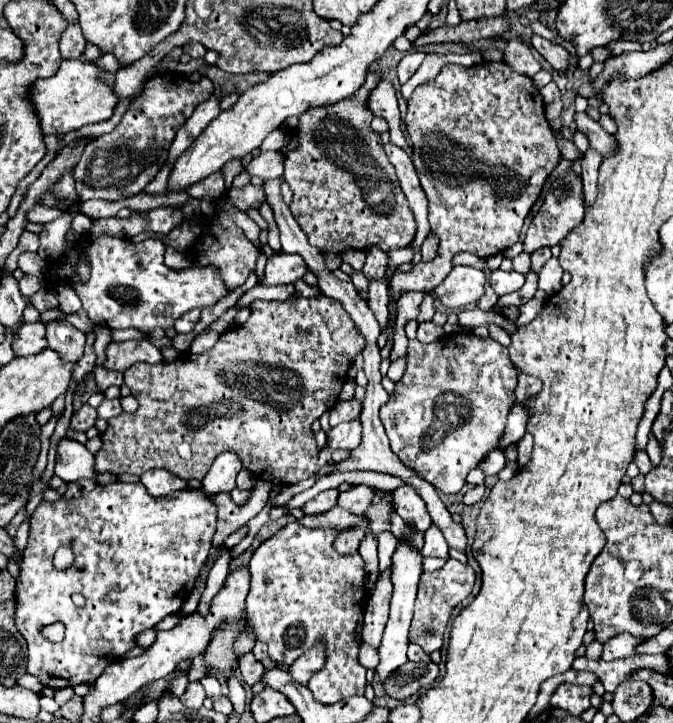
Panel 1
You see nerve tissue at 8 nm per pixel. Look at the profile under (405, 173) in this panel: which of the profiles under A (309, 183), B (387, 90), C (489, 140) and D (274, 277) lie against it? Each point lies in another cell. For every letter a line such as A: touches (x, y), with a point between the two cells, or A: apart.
A: touches (402, 192)
B: touches (399, 146)
C: touches (423, 191)
D: apart

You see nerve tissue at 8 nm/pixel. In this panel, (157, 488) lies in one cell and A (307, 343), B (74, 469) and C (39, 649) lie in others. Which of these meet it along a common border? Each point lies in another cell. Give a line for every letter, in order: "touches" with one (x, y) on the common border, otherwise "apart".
A: touches (165, 469)
B: apart
C: touches (162, 495)

